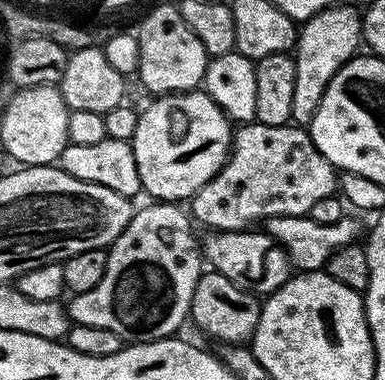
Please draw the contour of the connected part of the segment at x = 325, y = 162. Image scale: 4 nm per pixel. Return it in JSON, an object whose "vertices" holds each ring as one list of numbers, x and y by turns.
{"vertices":[[242,123,233,130,230,156,216,176,204,183,189,198,189,212,193,220,198,221,210,231,236,231,247,228,246,221,265,223,272,217,305,217,312,211,312,203,319,199,328,199,336,193,336,170,334,165,314,145,309,132,303,126,295,125,259,125]]}

